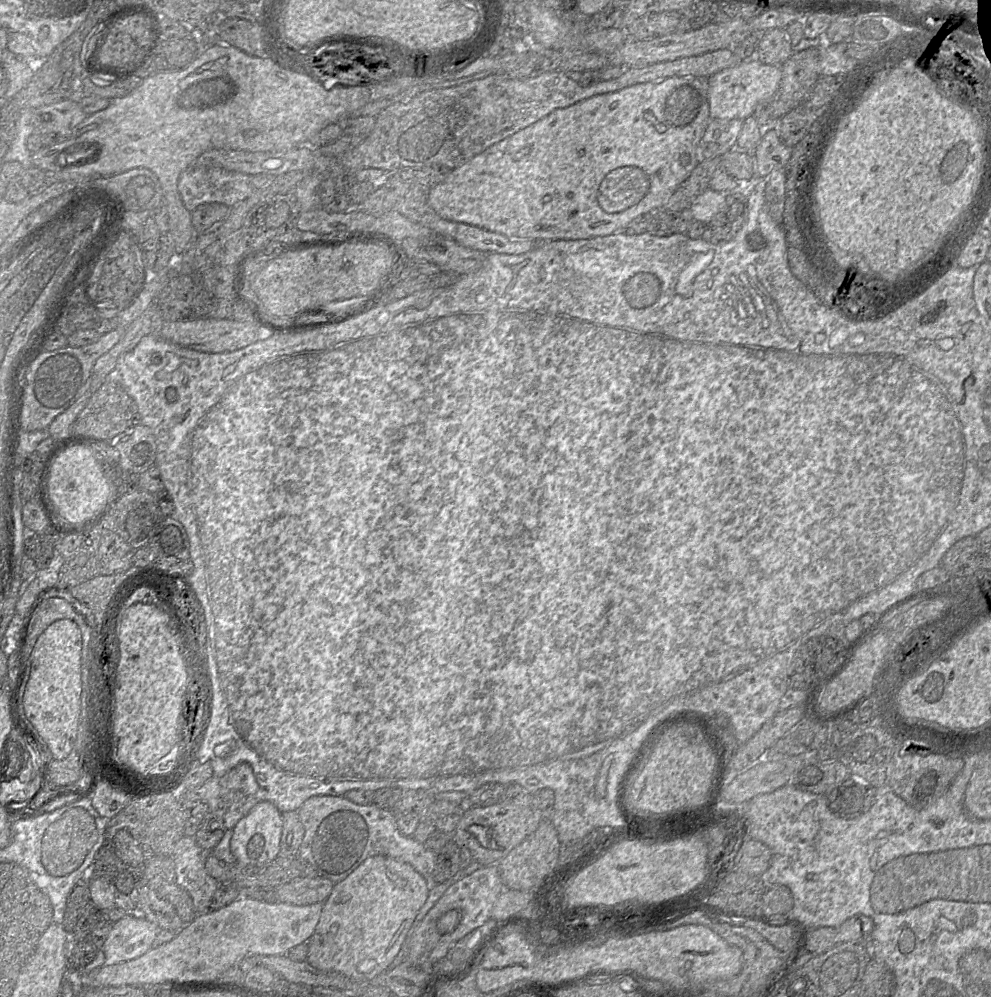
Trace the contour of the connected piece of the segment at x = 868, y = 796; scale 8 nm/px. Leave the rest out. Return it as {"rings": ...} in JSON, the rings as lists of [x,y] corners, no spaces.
{"rings":[[[855,774],[826,793],[827,806],[835,815],[852,819],[867,812],[877,798],[877,788]]]}

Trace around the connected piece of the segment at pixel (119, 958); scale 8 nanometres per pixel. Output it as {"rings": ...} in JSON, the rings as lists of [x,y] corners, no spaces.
{"rings":[[[127,913],[112,924],[101,947],[105,964],[113,965],[147,952],[158,934],[159,928],[139,914]]]}

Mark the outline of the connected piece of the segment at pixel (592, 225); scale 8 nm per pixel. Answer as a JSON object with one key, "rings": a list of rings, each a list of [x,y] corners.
{"rings":[[[672,76],[660,81],[634,84],[615,92],[594,95],[568,107],[552,111],[537,122],[491,145],[466,163],[452,169],[443,182],[429,188],[428,204],[446,220],[477,226],[510,238],[526,238],[535,242],[586,239],[623,232],[623,229],[635,218],[665,209],[674,192],[690,177],[699,164],[696,148],[710,119],[708,77]]]}

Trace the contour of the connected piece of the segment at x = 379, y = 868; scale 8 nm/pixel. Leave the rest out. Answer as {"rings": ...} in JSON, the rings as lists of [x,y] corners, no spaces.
{"rings":[[[382,855],[368,857],[362,864],[354,869],[345,879],[334,883],[332,892],[323,903],[321,916],[314,933],[308,940],[308,955],[306,961],[313,967],[324,970],[342,973],[359,981],[371,981],[379,974],[390,969],[390,965],[401,951],[404,942],[410,932],[413,922],[424,903],[427,900],[430,885],[427,880],[418,873],[411,865],[394,858]]]}

